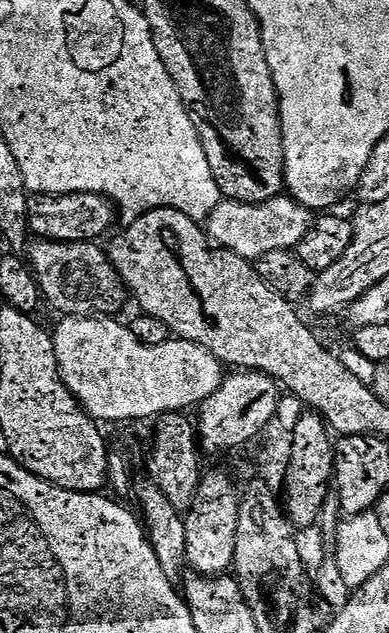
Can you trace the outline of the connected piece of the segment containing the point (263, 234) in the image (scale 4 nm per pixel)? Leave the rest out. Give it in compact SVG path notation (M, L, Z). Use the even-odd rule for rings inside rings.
M288 194L270 196L259 202L248 198L224 198L207 213L206 231L217 245L229 248L244 259L255 262L270 250L295 249L302 242L302 238L306 238L314 212L304 204L307 203Z

